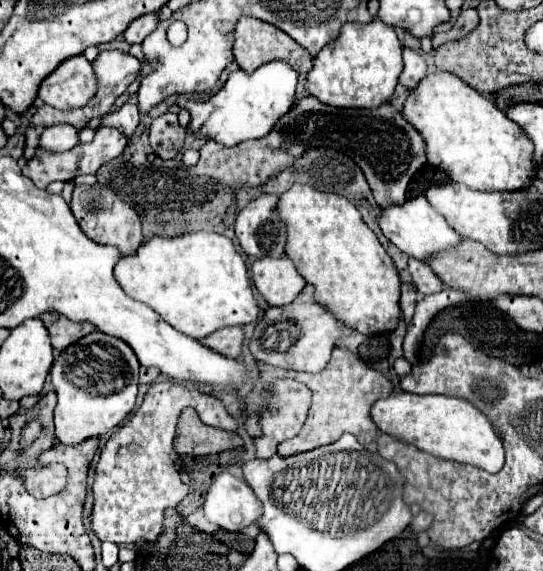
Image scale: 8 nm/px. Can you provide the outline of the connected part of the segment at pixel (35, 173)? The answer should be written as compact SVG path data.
M99 127L97 129L97 135L91 143L79 143L75 145L73 149L69 151L63 151L63 153L45 153L45 149L37 147L35 149L35 155L27 161L27 165L23 167L23 173L25 177L29 177L39 189L47 187L49 183L53 181L73 181L75 177L79 175L87 175L87 173L95 173L103 163L119 157L123 153L127 145L127 139L121 131L113 129L113 127Z

